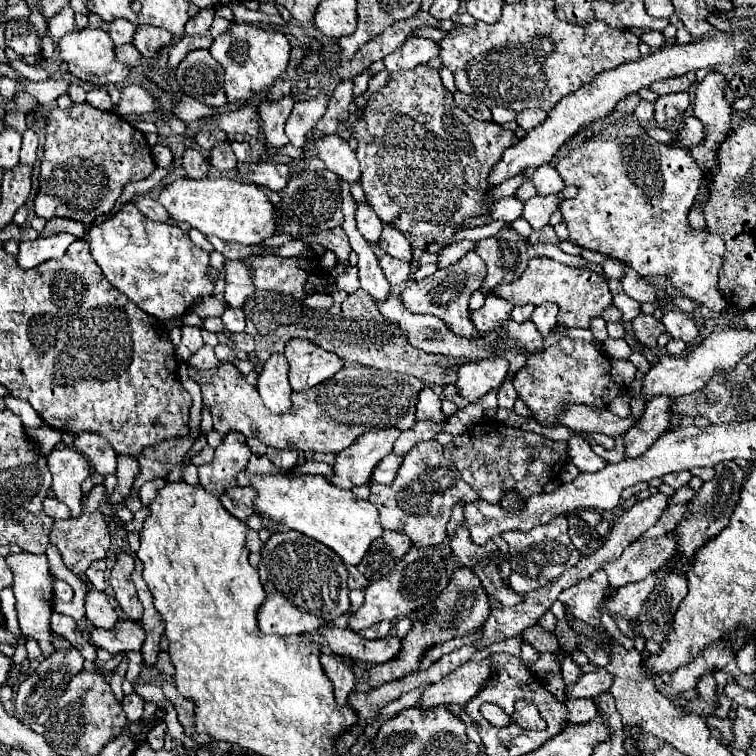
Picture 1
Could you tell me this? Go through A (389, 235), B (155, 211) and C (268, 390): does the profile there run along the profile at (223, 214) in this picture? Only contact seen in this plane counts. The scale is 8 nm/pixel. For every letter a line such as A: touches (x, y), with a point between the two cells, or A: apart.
A: apart
B: touches (164, 207)
C: apart

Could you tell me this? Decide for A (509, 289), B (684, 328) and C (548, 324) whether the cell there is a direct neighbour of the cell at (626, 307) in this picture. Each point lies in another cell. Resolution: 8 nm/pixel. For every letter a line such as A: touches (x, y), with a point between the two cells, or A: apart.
A: touches (609, 290)
B: apart
C: apart

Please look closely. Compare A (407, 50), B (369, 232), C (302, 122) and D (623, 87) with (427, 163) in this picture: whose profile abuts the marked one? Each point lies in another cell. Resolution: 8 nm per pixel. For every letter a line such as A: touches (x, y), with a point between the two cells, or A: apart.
A: touches (409, 68)
B: touches (374, 212)
C: apart
D: touches (496, 163)

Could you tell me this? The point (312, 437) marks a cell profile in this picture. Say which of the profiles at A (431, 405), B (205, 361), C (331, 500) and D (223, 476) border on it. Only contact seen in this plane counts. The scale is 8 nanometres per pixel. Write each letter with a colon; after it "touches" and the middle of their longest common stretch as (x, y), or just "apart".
A: touches (417, 401)
B: touches (203, 370)
C: apart
D: touches (235, 431)

